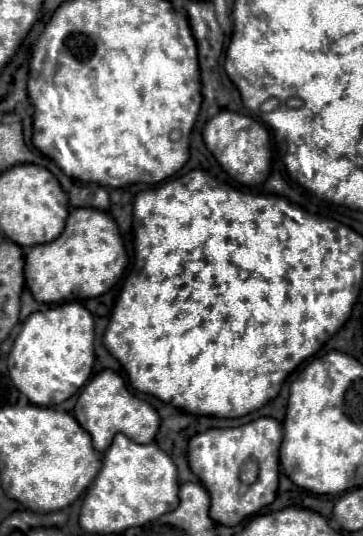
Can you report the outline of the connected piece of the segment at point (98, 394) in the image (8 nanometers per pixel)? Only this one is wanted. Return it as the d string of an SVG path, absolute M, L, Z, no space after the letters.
M105 369L97 373L81 391L75 409L75 419L79 425L91 435L93 447L97 451L105 451L111 445L111 439L115 433L125 433L135 443L151 443L155 439L155 433L159 429L159 415L157 411L137 395L133 395L127 387L121 375L117 375L111 369Z

